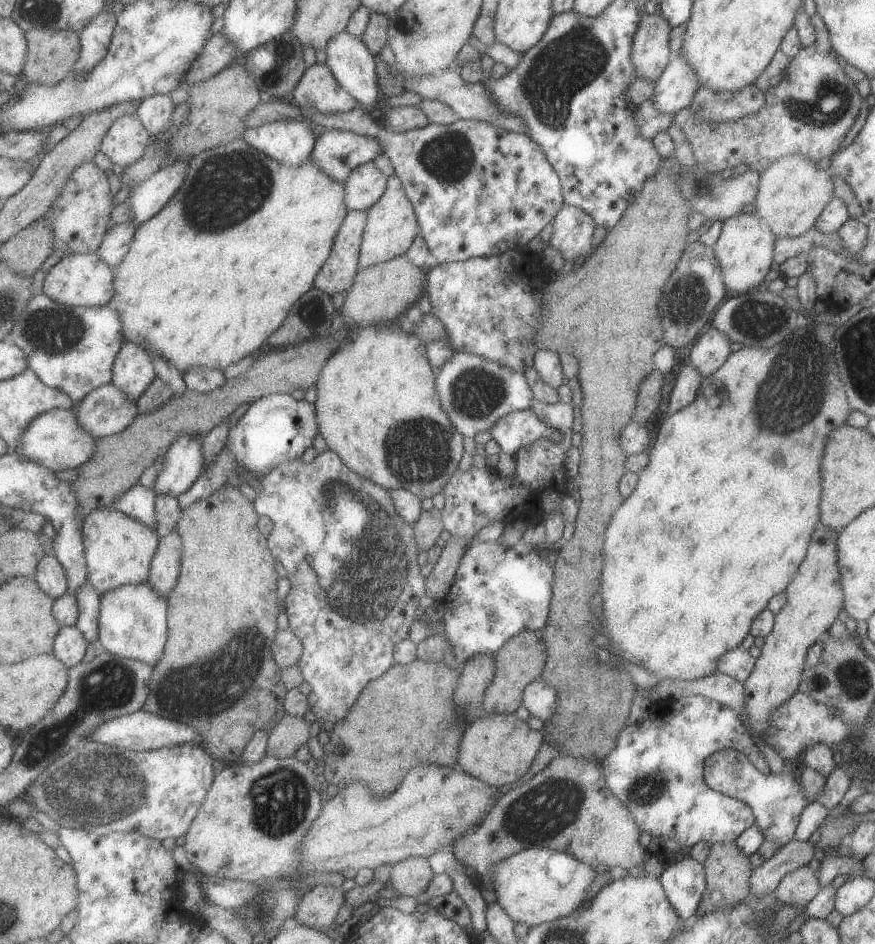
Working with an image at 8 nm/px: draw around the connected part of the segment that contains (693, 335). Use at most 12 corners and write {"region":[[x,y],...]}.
{"region":[[690,242],[658,302],[666,344],[694,342],[728,297],[714,247]]}

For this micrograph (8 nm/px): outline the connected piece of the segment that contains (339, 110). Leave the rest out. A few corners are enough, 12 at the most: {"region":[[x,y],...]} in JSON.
{"region":[[328,62],[307,70],[292,99],[326,114],[360,102]]}

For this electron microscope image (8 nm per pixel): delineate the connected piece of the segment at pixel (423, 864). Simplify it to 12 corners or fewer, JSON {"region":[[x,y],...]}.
{"region":[[429,858],[394,867],[392,883],[402,897],[428,892],[436,875]]}

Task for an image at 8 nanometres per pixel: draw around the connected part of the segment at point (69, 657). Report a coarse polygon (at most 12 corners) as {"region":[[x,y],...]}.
{"region":[[79,625],[64,626],[55,653],[69,667],[82,662],[90,642]]}

